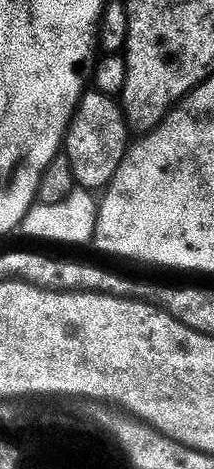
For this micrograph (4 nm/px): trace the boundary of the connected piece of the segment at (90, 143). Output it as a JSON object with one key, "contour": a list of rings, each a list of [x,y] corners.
{"contour":[[[93,89],[87,90],[79,101],[74,116],[70,118],[70,127],[64,140],[64,154],[72,165],[75,184],[91,193],[109,187],[120,165],[126,160],[130,138],[132,139],[132,135],[121,106],[111,96],[102,95]]]}

